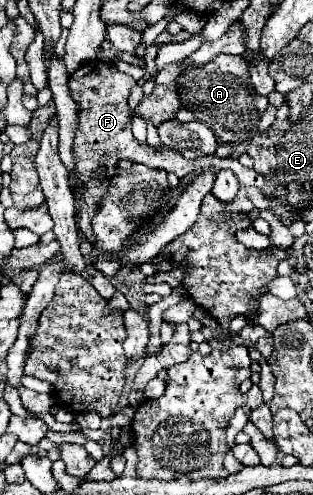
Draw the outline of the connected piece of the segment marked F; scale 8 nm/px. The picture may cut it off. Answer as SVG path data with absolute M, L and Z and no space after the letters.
M88 61L80 69L76 69L74 75L70 75L70 81L68 81L70 95L74 97L74 101L80 107L80 127L76 131L74 147L72 147L74 163L76 163L72 189L76 193L82 193L82 199L76 209L76 221L78 221L80 231L92 233L90 221L94 217L94 211L98 211L98 205L102 203L102 197L106 195L106 189L110 187L112 177L118 175L118 161L120 159L130 159L130 161L134 159L136 163L142 163L142 165L156 165L158 169L174 173L180 179L188 173L204 171L210 167L230 169L236 173L240 183L252 183L252 187L256 187L260 193L268 193L266 177L258 175L254 169L248 171L246 167L240 167L238 159L234 159L234 157L220 159L216 155L210 155L210 157L188 161L180 153L174 153L174 151L166 149L164 145L152 147L148 143L138 143L132 137L132 129L130 129L132 113L128 107L128 97L130 97L130 91L134 85L136 85L136 81L130 75L120 73L114 63L108 65L106 61Z

